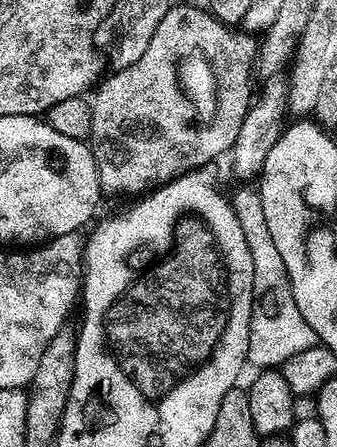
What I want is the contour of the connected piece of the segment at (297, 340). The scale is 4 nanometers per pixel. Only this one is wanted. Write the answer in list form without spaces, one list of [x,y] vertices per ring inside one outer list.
[[[249,185],[240,187],[243,188],[231,195],[231,202],[239,229],[243,231],[243,241],[251,251],[253,266],[253,308],[245,358],[252,366],[254,363],[254,368],[277,369],[295,353],[303,353],[305,349],[318,346],[319,340],[315,329],[311,329],[311,325],[303,321],[303,313],[299,313],[283,257],[279,257],[279,249],[275,249],[275,241],[271,241],[271,233],[267,230],[260,190],[253,188],[252,191]]]

